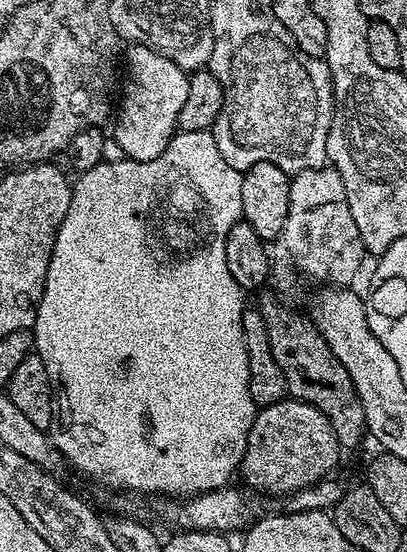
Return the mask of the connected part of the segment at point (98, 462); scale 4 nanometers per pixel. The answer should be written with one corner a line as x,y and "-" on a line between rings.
179,131
167,149
151,161
135,161
124,157
103,161
95,169
82,171
73,183
71,205
67,217
59,225
43,297
31,328
35,353
47,365
49,380
55,388
55,430
51,438
61,450
70,468
82,471
89,479
101,479
117,491
142,491
145,495
192,497
205,491
230,486
232,475
238,474
247,449
247,437
259,410
251,401
247,345
243,341
243,313
247,310
246,292
227,269
227,233
242,220
243,173
229,163
219,151
213,133

